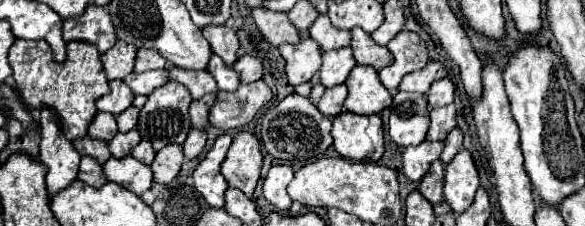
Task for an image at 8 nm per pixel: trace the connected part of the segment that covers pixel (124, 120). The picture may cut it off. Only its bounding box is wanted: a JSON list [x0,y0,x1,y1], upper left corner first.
[117,96,145,132]

